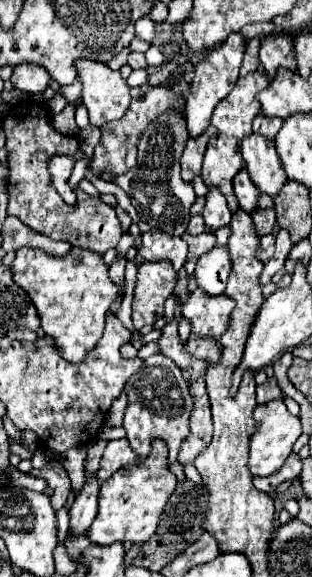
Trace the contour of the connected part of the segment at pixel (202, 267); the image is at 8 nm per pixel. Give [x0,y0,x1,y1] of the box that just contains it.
[195,247,231,295]

